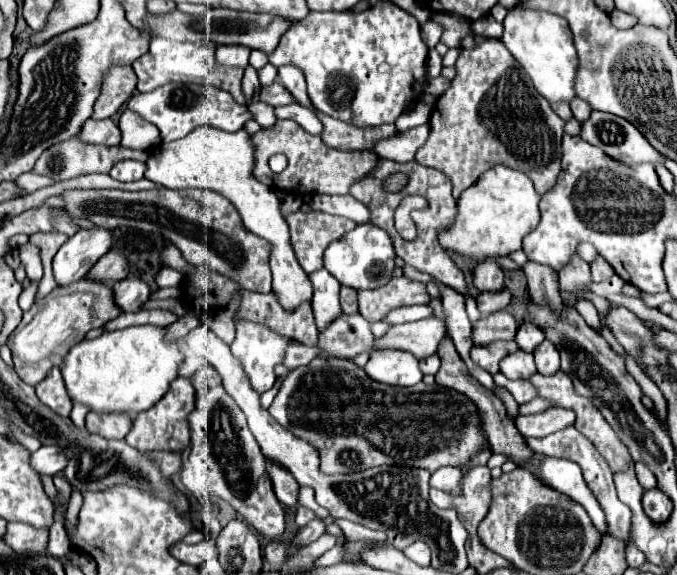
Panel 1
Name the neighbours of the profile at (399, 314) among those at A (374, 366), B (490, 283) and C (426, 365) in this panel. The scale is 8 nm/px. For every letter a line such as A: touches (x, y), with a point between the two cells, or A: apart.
A: apart
B: apart
C: apart

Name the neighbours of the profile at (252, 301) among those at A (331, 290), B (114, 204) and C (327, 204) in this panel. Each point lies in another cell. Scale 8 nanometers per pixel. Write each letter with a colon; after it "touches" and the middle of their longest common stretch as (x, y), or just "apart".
A: touches (313, 315)
B: touches (254, 290)
C: apart

